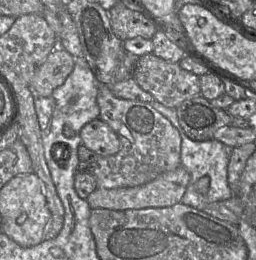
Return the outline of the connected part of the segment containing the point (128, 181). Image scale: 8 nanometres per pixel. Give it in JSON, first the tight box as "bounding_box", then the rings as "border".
{"bounding_box":[93,83,181,188],"border":[[[99,83],[99,118],[117,134],[121,149],[115,155],[100,157],[93,169],[99,188],[136,187],[149,183],[181,165],[181,137],[177,129],[149,103],[116,97],[109,86]]]}

